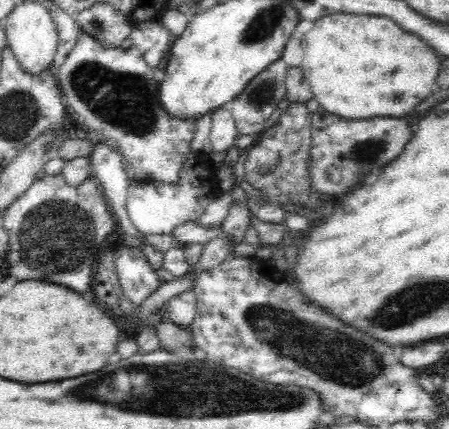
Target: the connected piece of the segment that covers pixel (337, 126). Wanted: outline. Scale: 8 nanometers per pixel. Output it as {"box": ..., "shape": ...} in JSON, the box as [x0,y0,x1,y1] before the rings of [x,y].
{"box":[310,106,415,199],"shape":[[[321,106],[311,114],[312,136],[312,167],[310,178],[312,188],[321,194],[332,196],[334,199],[344,196],[364,183],[364,177],[374,173],[374,169],[382,171],[394,159],[402,155],[415,131],[410,128],[410,122],[402,119],[384,119],[372,117],[362,121],[348,121]]]}

